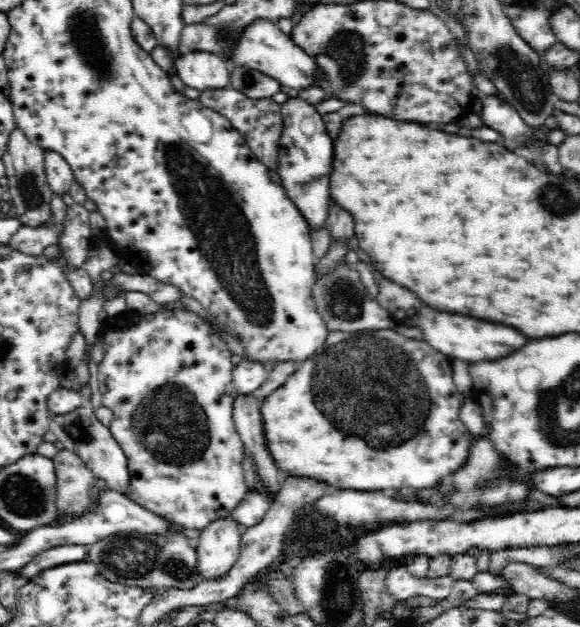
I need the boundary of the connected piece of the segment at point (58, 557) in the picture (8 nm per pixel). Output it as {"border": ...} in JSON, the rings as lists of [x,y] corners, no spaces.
{"border":[[[63,544],[63,546],[53,546],[53,548],[45,550],[45,552],[41,552],[33,562],[29,562],[27,566],[23,566],[23,568],[19,570],[19,572],[25,574],[25,580],[23,580],[21,584],[29,582],[31,578],[35,578],[35,574],[39,574],[39,572],[43,572],[43,570],[51,570],[51,568],[61,566],[61,564],[71,564],[71,562],[83,562],[83,560],[87,560],[87,554],[89,554],[87,548],[89,548],[89,544]]]}

